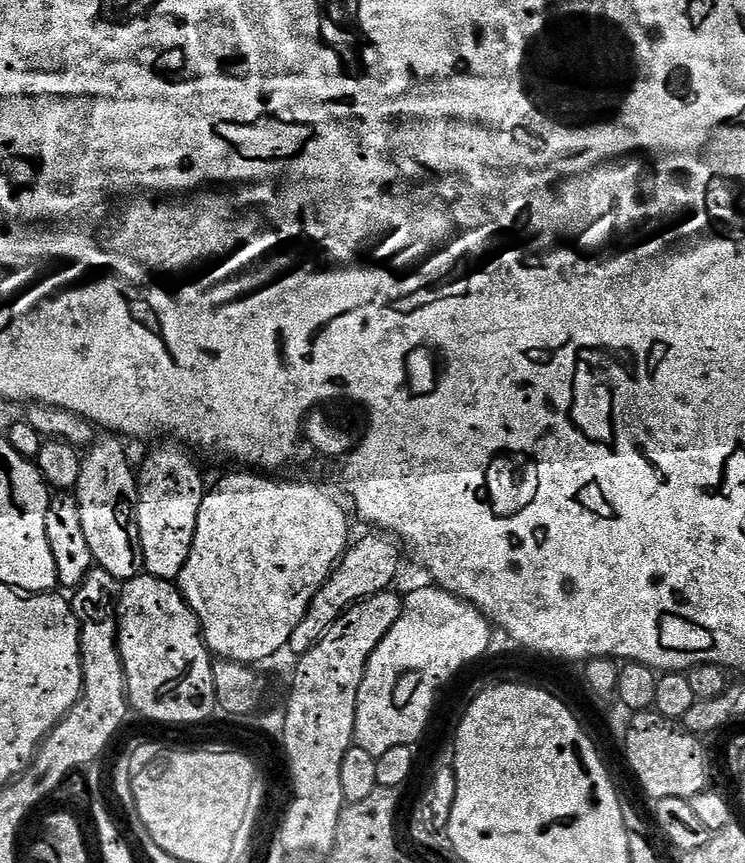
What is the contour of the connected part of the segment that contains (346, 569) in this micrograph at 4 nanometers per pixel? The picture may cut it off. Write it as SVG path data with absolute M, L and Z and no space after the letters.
M372 535L376 536L364 536L357 544L355 541L349 547L333 570L332 577L312 599L302 622L298 622L294 634L288 639L287 651L293 652L293 657L299 658L314 650L314 646L322 642L324 635L334 626L334 622L338 622L342 613L353 608L359 600L365 600L379 592L389 591L393 587L392 583L400 572L401 545L391 535Z

